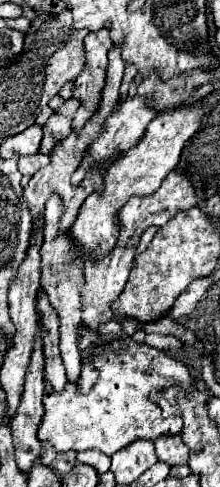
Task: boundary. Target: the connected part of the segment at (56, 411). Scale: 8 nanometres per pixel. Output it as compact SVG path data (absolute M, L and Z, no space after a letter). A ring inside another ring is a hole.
M110 320L98 328L98 332L80 324L78 328L78 350L88 352L90 364L98 370L98 380L88 394L78 394L78 382L68 382L62 392L56 392L48 382L44 382L44 416L38 426L38 440L52 442L58 452L66 450L100 450L112 456L136 438L156 440L162 435L180 435L183 420L179 415L163 417L160 406L150 402L148 394L152 390L166 390L168 386L182 386L192 392L194 380L182 362L172 360L164 352L140 346L132 340L116 320Z

